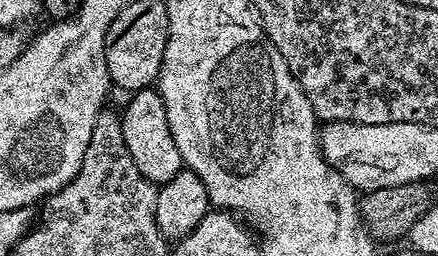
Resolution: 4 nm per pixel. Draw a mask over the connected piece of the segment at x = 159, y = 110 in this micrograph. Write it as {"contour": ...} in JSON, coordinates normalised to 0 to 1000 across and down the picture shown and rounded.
{"contour":[[[361,344],[311,348],[297,367],[290,414],[276,426],[276,516],[285,523],[285,574],[295,574],[313,668],[331,684],[358,730],[386,715],[395,684],[418,664],[420,637],[404,559],[395,559],[395,512],[386,512],[386,465],[377,449],[377,402]]]}

